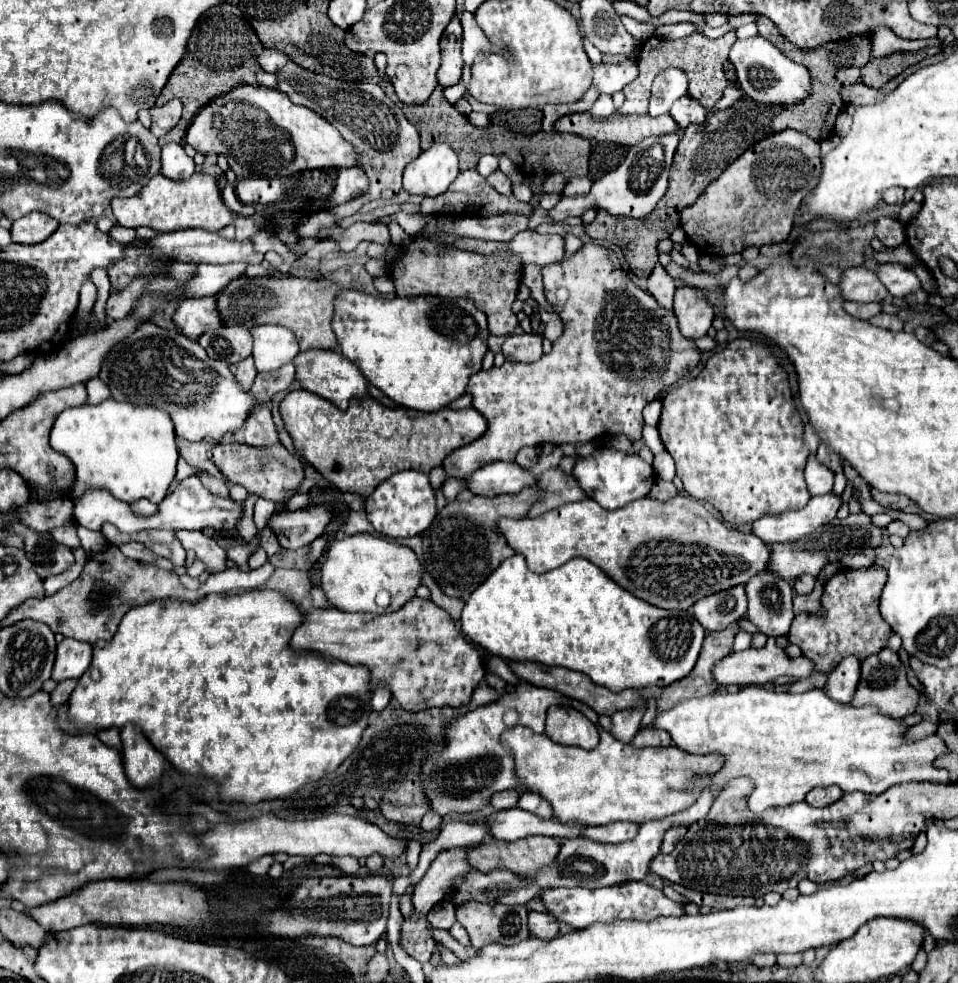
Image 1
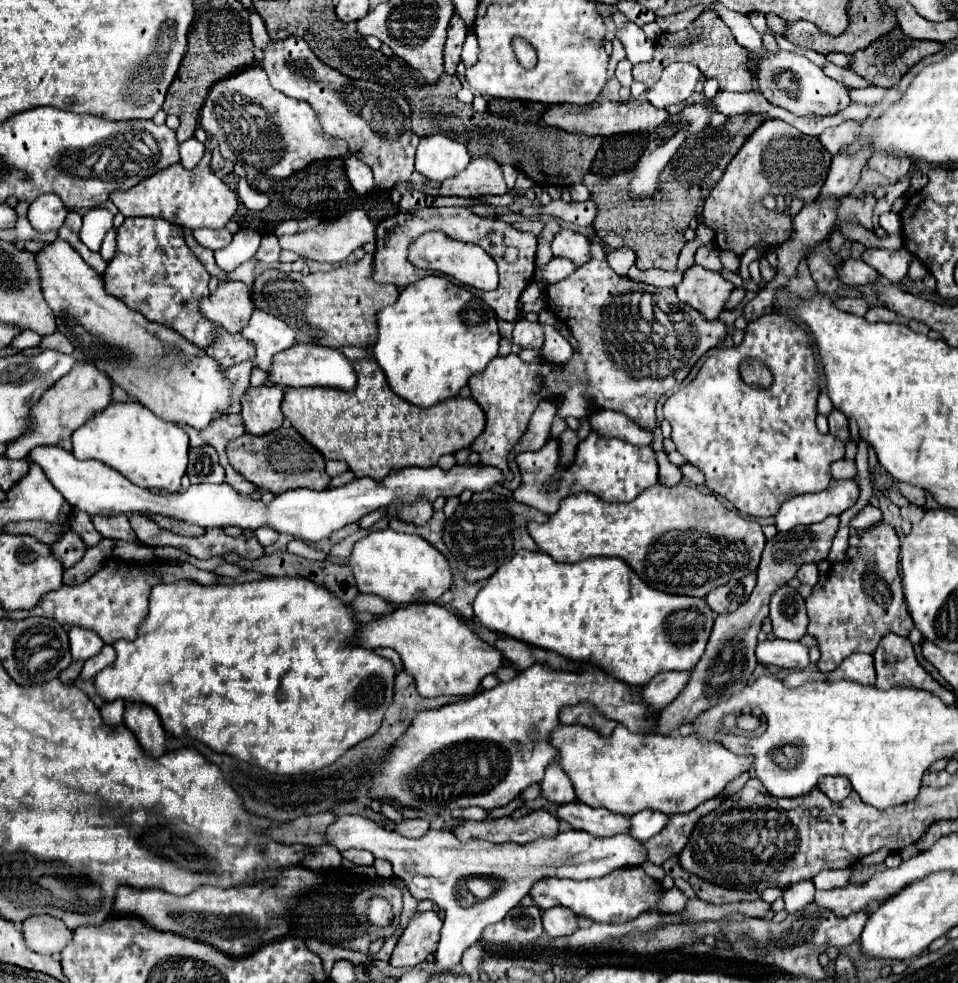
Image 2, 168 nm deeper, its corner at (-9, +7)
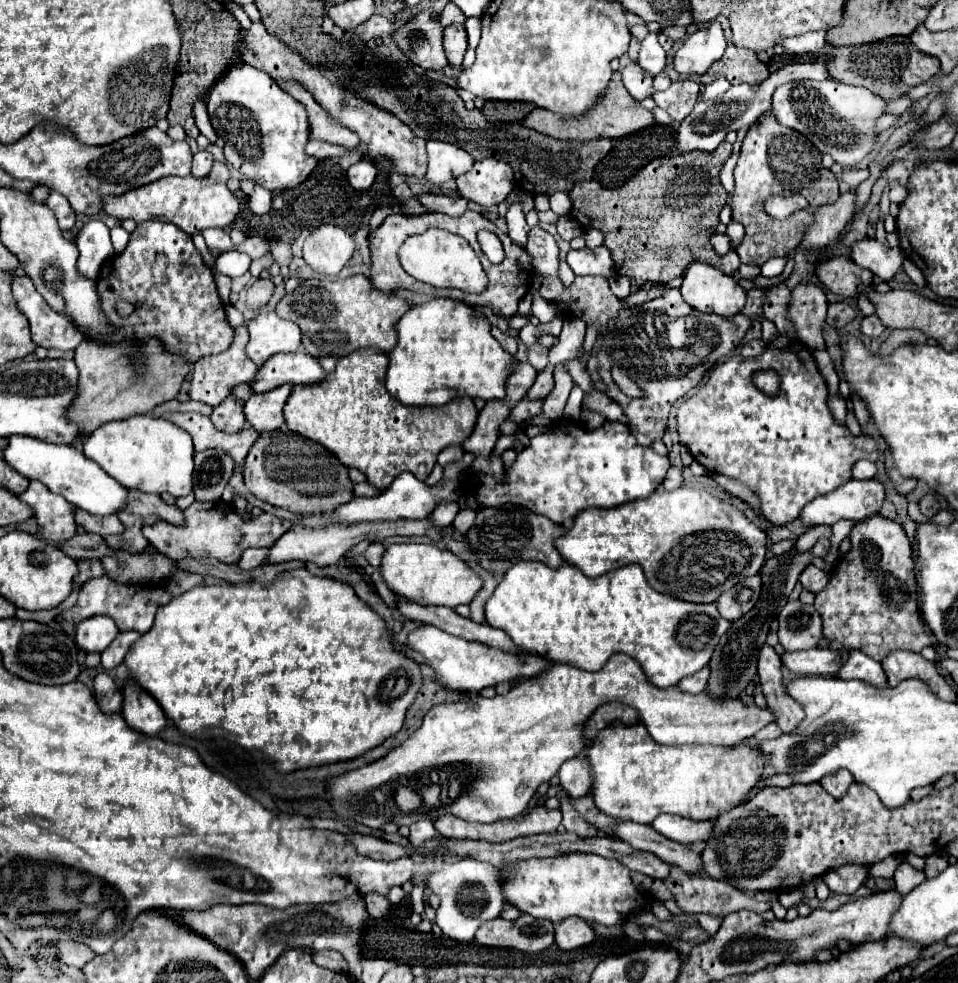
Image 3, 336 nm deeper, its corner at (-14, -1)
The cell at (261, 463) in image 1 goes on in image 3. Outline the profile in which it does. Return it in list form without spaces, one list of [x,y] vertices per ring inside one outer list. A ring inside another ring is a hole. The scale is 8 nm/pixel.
[[[285,428],[263,432],[259,436],[245,458],[243,478],[247,490],[259,500],[285,508],[293,514],[327,512],[353,498],[353,484],[347,476],[347,466],[343,466],[323,446]]]

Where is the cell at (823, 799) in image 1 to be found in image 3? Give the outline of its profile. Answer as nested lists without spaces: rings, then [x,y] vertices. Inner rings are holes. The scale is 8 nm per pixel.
[[[837,772],[837,774],[825,776],[825,778],[821,780],[823,788],[825,788],[833,798],[841,798],[841,796],[847,792],[847,788],[851,786],[851,782],[853,782],[853,776],[851,776],[849,772]]]

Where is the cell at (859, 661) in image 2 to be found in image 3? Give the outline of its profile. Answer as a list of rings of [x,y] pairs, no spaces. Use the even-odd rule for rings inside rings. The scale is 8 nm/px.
[[[851,652],[847,662],[837,672],[837,678],[841,680],[861,680],[865,684],[883,688],[887,686],[887,676],[877,660],[871,660],[869,656],[863,656],[863,652]]]

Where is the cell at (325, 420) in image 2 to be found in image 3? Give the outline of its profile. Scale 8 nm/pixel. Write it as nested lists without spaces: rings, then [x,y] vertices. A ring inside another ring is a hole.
[[[351,352],[337,362],[335,372],[315,388],[293,388],[285,404],[287,426],[325,446],[345,466],[353,466],[367,476],[375,488],[387,484],[399,472],[411,472],[425,480],[443,448],[463,444],[477,424],[477,408],[471,398],[459,398],[445,406],[413,408],[391,398],[385,388],[387,354],[383,352]]]

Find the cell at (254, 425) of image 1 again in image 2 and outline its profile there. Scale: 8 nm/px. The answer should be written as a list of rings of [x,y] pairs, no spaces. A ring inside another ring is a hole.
[[[258,386],[258,388],[248,388],[246,394],[240,398],[242,404],[242,418],[248,434],[268,434],[276,430],[284,416],[280,412],[280,402],[282,402],[284,390],[282,386]]]

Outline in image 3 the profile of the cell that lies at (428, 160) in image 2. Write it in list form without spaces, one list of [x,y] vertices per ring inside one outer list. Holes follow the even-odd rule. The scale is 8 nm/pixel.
[[[439,140],[427,142],[427,156],[429,166],[425,178],[435,186],[441,186],[447,180],[455,180],[457,176],[469,172],[475,164],[475,160],[465,150]]]

